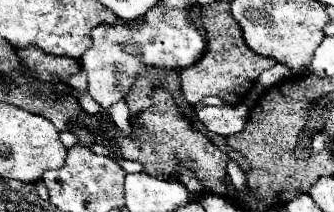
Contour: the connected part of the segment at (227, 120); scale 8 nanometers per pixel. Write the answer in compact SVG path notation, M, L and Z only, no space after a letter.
M243 103L237 107L203 107L197 109L197 117L211 133L229 137L245 127L249 117L249 105Z

